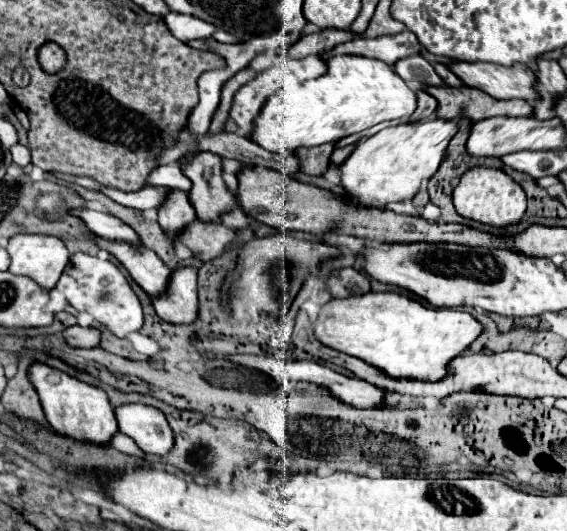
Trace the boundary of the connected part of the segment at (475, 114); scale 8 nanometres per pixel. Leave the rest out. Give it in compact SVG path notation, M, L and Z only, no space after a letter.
M424 86L424 92L432 94L440 106L436 108L436 118L456 120L484 120L490 116L526 116L532 114L532 106L526 100L496 100L482 90L446 88L446 86Z

